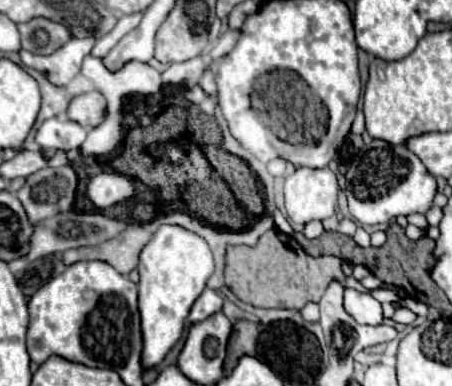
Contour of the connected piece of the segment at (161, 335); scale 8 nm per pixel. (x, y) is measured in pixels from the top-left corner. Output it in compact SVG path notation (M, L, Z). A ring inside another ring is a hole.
M162 225L140 253L138 273L138 311L142 323L140 363L144 369L148 369L162 363L166 353L182 337L184 321L190 313L190 307L204 291L206 281L214 273L214 259L210 247L202 237L176 225Z

